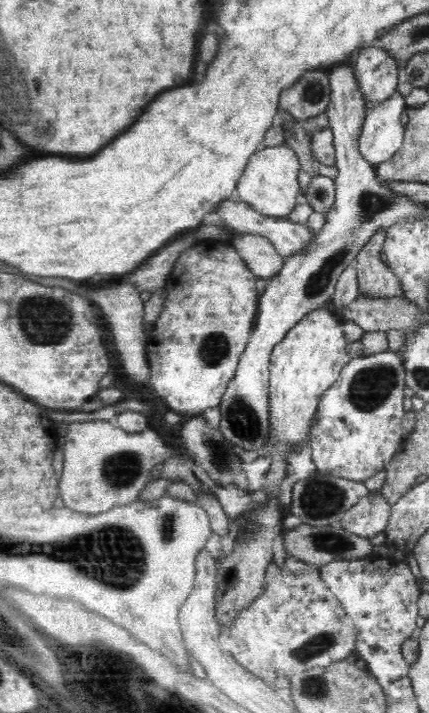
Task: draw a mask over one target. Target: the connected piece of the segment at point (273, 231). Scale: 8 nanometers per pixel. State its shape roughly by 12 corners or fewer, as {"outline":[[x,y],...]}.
{"outline":[[228,199],[216,212],[229,231],[262,236],[284,259],[304,254],[308,224],[256,213]]}

